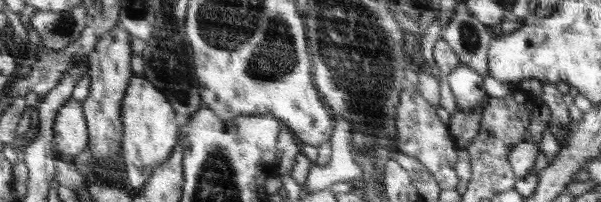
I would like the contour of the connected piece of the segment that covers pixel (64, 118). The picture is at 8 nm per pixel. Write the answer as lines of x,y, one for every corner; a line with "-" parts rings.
70,99
58,111
53,126
54,150
60,159
75,160
89,143
84,104

